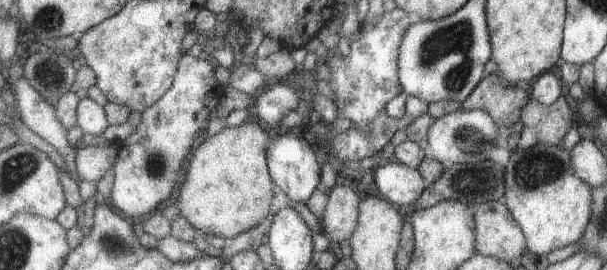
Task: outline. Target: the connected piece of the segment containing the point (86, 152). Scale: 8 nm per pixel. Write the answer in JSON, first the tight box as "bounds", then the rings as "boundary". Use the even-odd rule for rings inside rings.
{"bounds":[76,141,120,185],"boundary":[[[109,141],[108,145],[83,146],[78,149],[76,164],[82,180],[96,185],[109,170],[116,166],[120,154],[119,142]]]}

